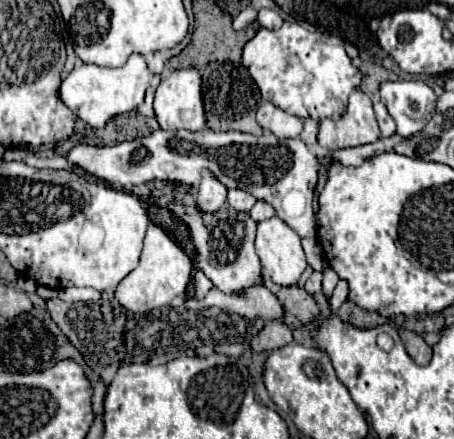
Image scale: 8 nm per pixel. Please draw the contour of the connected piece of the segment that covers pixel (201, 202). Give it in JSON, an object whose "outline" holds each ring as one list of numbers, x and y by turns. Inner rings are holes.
{"outline":[[203,169,199,191,197,191,197,207,201,211,213,213,221,209,225,201,227,201,227,187,209,169]]}

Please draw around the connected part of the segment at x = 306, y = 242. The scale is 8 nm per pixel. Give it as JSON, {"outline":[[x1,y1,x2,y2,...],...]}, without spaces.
{"outline":[[303,239,301,243,307,262,315,271,321,271,329,265,327,259,325,259,323,248,317,239]]}

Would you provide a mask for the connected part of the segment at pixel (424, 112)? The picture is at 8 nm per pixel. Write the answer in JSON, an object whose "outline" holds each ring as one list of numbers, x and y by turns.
{"outline":[[419,79,385,81,381,83,379,99,395,119,397,133,401,137,419,133,435,113,437,101,433,89]]}

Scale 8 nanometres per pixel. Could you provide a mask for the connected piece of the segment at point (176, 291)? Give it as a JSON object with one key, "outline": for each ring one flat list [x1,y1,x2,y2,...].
{"outline":[[151,225,145,235,145,247,141,253,139,265,119,283,115,291,115,299,133,313,149,313,151,309,169,305,177,295,185,293,191,281,193,261,185,255,185,251,169,237,169,233,159,227]]}

